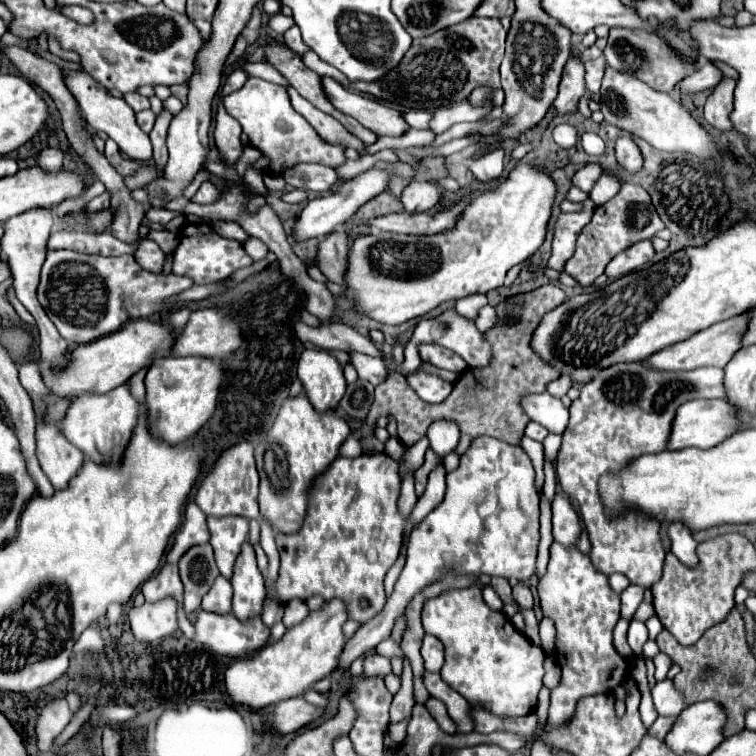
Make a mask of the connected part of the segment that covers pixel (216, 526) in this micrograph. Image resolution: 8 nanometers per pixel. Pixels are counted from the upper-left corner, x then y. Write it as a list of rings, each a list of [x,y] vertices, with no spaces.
[[[208,516],[208,528],[212,534],[210,544],[214,548],[220,574],[224,578],[230,578],[234,560],[240,554],[240,546],[248,538],[248,520],[242,516],[240,518],[238,516],[224,516],[224,518]]]

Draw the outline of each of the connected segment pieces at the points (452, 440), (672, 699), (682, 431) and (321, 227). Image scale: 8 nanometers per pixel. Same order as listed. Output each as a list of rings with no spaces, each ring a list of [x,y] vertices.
[[[438,420],[428,428],[426,436],[430,448],[443,460],[446,454],[456,448],[460,440],[460,428],[458,424],[454,424],[454,420]]]
[[[668,678],[656,682],[656,686],[652,688],[652,698],[658,716],[678,716],[686,708],[682,694],[674,688],[672,680]]]
[[[690,400],[676,410],[666,450],[682,450],[688,446],[706,450],[720,444],[734,430],[736,430],[736,410],[726,400]]]
[[[368,170],[348,182],[342,184],[342,190],[336,192],[336,194],[328,194],[328,196],[322,196],[322,198],[314,198],[306,204],[306,208],[302,210],[302,214],[294,220],[294,226],[292,226],[292,236],[296,242],[304,242],[304,240],[310,240],[310,238],[322,238],[326,234],[330,234],[336,226],[344,224],[348,218],[354,216],[354,212],[364,204],[368,202],[370,198],[378,196],[380,192],[384,192],[388,186],[388,174],[382,172],[382,170]]]

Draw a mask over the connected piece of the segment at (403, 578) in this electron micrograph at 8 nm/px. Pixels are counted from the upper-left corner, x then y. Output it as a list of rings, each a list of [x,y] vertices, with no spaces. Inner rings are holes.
[[[478,436],[460,456],[460,466],[446,476],[448,488],[444,500],[418,524],[408,542],[406,566],[394,586],[386,608],[370,622],[362,624],[344,644],[336,670],[348,668],[358,656],[390,636],[394,620],[406,610],[412,596],[438,580],[446,570],[456,574],[488,574],[516,578],[526,582],[534,572],[536,548],[540,540],[540,498],[534,490],[534,468],[528,454],[520,446]],[[448,562],[456,562],[448,568]]]

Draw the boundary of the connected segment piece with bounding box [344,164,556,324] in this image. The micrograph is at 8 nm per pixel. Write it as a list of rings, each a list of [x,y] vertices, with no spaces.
[[[518,164],[496,190],[474,198],[454,230],[434,236],[406,236],[392,232],[358,236],[348,252],[348,266],[344,274],[346,298],[354,302],[356,314],[360,316],[368,316],[382,324],[402,324],[428,314],[440,302],[450,302],[474,292],[498,288],[504,284],[504,276],[512,266],[524,262],[542,246],[554,194],[556,186],[548,172],[528,164]]]

